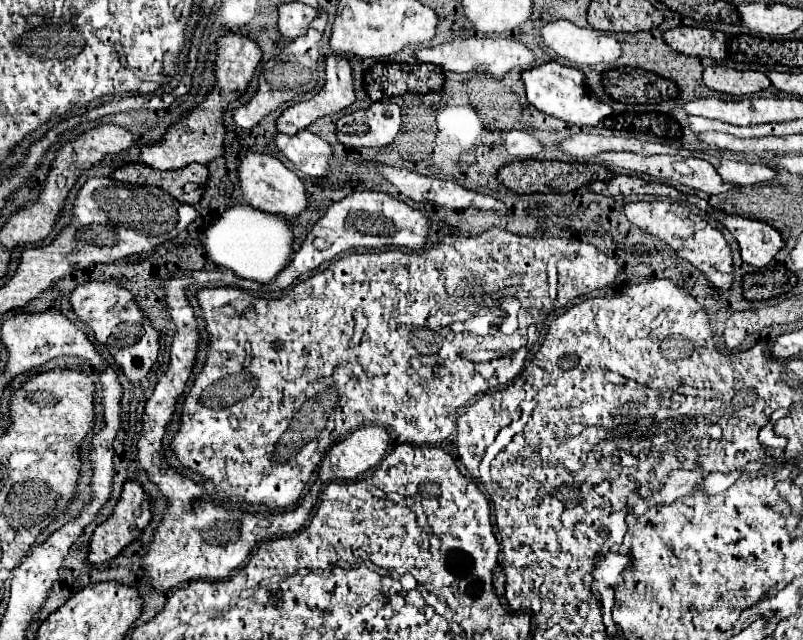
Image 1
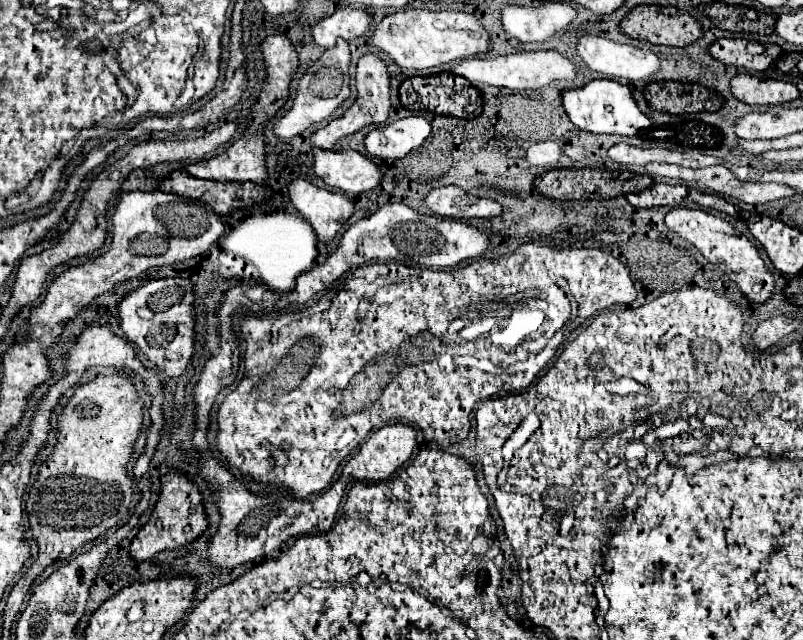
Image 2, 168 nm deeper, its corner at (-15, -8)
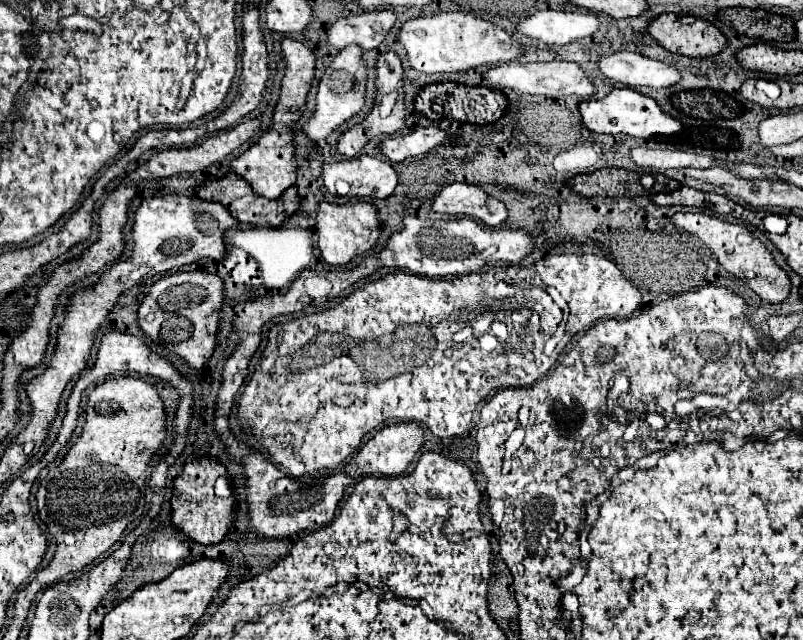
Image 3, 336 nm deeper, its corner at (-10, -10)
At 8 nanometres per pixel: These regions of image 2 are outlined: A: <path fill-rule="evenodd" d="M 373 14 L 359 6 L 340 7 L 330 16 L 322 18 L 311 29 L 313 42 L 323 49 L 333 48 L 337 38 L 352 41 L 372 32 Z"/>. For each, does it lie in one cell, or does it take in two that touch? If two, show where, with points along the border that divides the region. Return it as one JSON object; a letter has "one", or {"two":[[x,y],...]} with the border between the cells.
{"A":"one"}

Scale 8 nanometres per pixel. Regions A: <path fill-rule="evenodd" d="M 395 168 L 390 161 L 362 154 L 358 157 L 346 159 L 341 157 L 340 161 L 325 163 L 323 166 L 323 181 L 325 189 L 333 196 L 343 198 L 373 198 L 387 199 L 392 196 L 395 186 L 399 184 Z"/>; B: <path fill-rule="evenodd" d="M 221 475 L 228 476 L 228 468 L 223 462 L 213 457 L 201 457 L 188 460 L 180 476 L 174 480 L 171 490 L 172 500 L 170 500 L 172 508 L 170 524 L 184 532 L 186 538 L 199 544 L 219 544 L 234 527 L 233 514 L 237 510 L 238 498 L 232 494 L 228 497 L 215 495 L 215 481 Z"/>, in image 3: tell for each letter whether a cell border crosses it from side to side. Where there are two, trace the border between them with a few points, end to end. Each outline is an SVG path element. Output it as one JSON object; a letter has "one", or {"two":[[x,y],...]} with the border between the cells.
{"A":"one","B":"one"}

